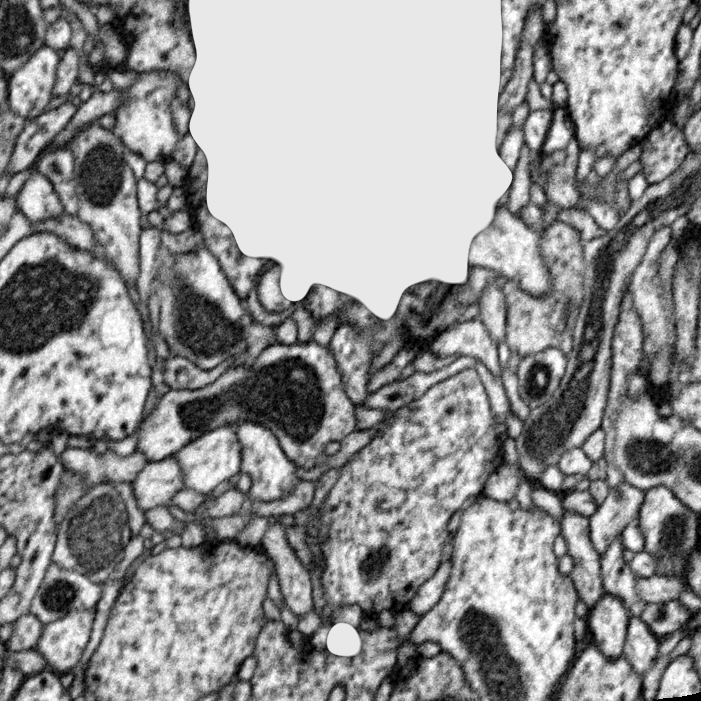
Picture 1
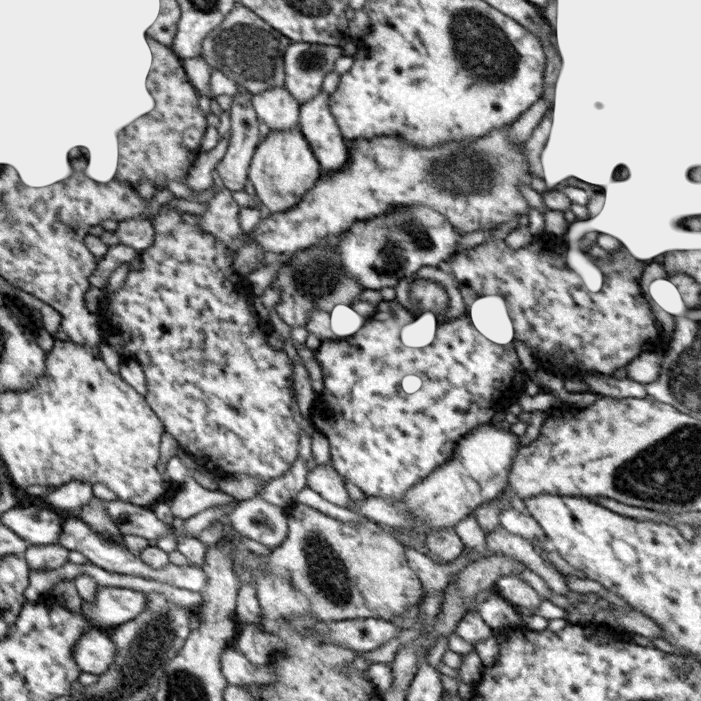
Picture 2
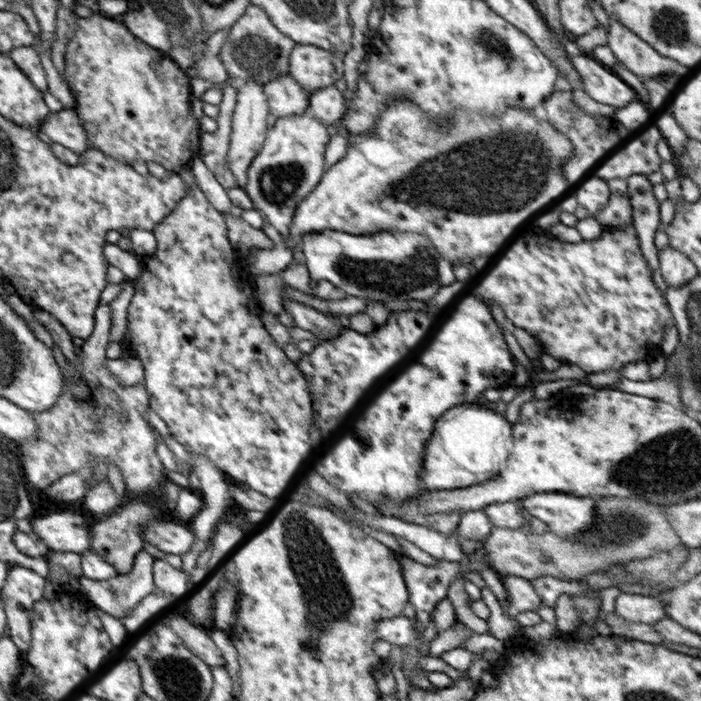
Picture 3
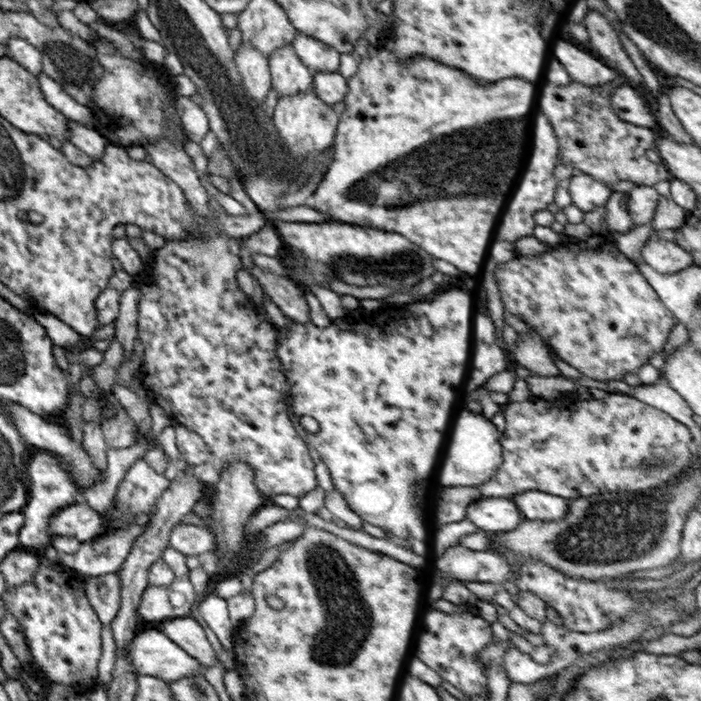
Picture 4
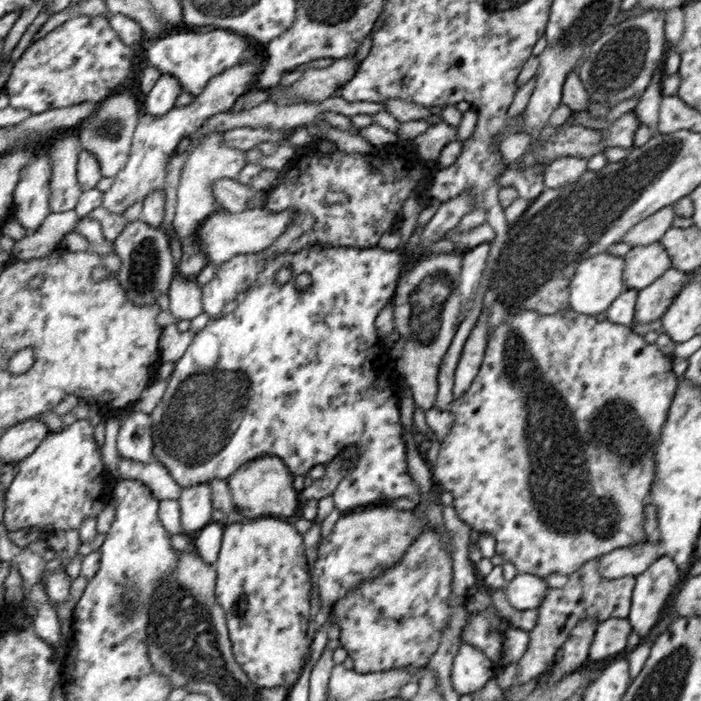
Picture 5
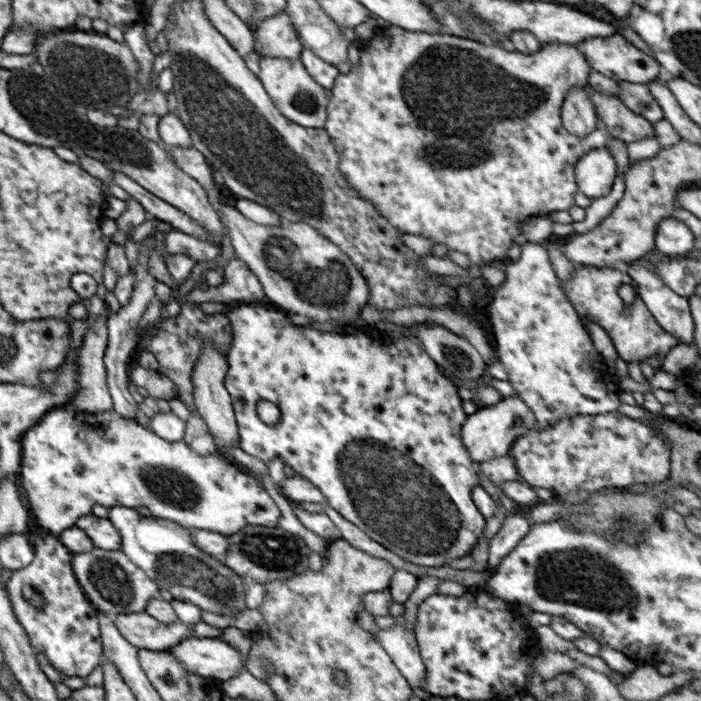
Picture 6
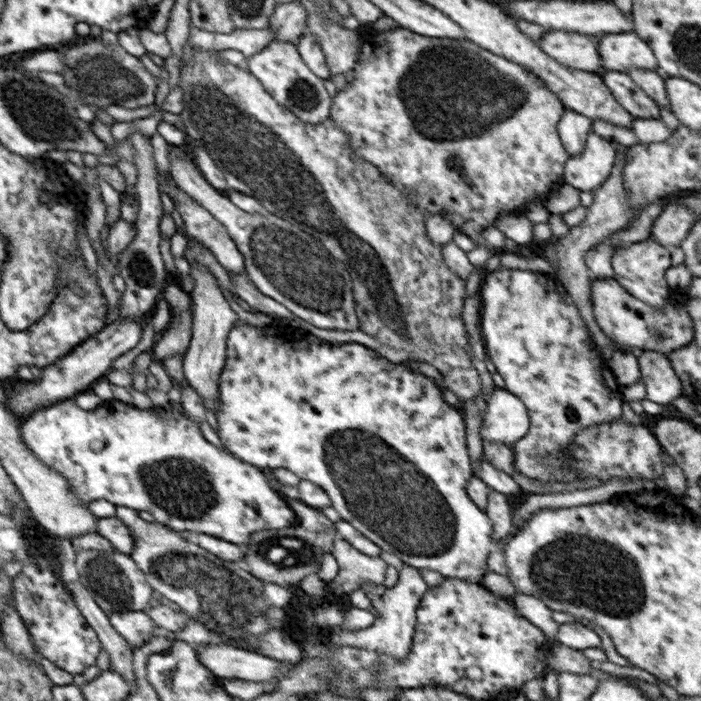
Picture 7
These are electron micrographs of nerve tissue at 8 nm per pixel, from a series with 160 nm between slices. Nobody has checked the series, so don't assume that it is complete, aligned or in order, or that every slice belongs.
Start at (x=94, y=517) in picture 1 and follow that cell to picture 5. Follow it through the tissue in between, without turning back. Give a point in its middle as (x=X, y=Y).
(x=686, y=248)

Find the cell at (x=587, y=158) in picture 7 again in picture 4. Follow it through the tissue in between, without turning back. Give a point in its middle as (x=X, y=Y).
(x=589, y=195)

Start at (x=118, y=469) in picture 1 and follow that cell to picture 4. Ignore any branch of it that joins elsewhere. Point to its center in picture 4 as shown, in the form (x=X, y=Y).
(x=320, y=57)

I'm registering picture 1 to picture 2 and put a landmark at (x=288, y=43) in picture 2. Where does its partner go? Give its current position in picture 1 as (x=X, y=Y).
(x=72, y=495)

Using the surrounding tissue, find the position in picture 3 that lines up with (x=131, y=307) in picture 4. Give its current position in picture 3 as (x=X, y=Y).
(x=131, y=312)

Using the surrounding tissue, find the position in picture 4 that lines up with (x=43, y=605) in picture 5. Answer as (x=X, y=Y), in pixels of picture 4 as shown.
(x=584, y=669)

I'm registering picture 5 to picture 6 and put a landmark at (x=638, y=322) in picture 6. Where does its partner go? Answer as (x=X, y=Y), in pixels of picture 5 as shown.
(x=393, y=636)

